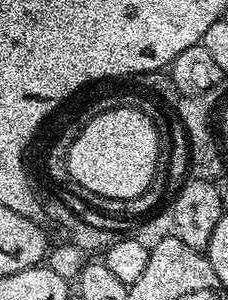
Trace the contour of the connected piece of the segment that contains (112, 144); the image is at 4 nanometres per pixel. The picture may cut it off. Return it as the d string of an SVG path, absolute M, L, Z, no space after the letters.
M128 107L106 110L74 138L68 154L69 181L93 196L129 200L142 195L155 174L161 145L155 119Z

